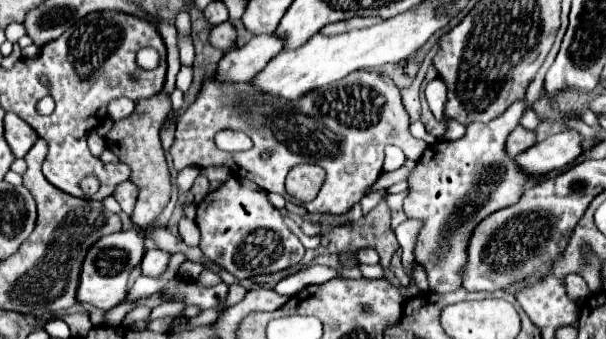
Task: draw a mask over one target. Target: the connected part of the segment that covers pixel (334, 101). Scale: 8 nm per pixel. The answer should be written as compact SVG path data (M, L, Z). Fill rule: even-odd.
M354 71L334 85L308 93L300 101L260 97L260 93L248 89L248 83L216 85L216 81L206 79L198 99L180 115L176 125L176 141L170 151L176 171L188 165L228 165L238 177L254 181L264 191L276 191L286 201L292 201L284 189L286 173L298 163L316 163L324 167L326 181L318 197L306 203L306 209L332 215L346 213L380 177L386 145L402 147L408 159L420 159L426 149L426 141L412 137L408 129L410 115L402 103L400 89L388 75L374 71ZM222 129L244 131L254 141L254 147L240 153L218 149L214 135ZM264 149L272 149L272 157L262 163L260 153Z

